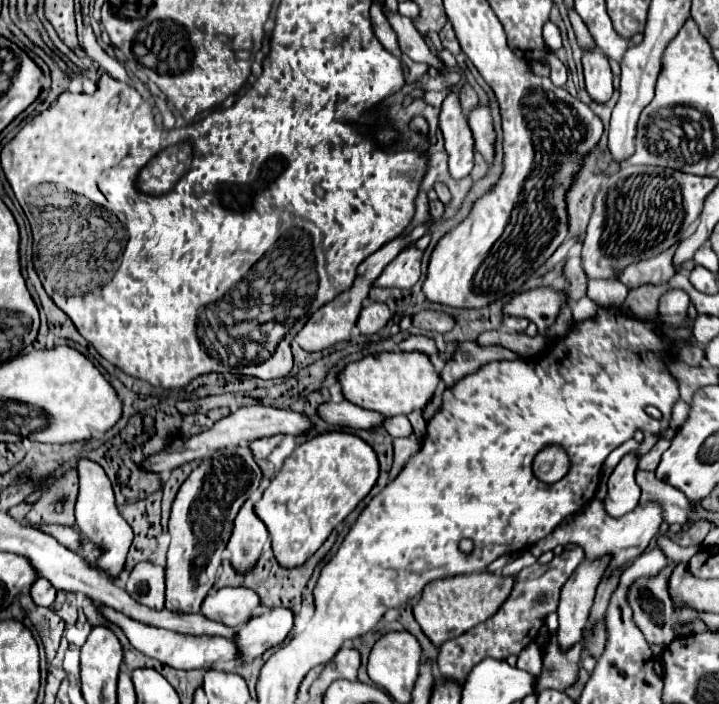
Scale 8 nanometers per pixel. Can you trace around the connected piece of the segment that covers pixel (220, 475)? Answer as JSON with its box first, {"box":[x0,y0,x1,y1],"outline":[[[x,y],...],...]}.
{"box":[166,445,262,613],"outline":[[[240,445],[234,449],[234,453],[226,455],[216,455],[206,461],[202,461],[190,477],[182,483],[182,487],[176,493],[176,499],[170,509],[170,519],[168,519],[168,533],[172,537],[170,549],[168,549],[168,559],[166,559],[166,609],[176,611],[176,613],[198,613],[200,605],[212,589],[216,573],[222,563],[222,551],[230,539],[232,533],[232,523],[242,507],[242,503],[250,497],[250,491],[260,485],[262,471],[254,461],[254,455],[248,445]]]}

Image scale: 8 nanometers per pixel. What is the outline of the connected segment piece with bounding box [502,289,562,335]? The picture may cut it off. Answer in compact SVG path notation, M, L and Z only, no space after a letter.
M530 289L510 297L508 303L504 303L502 313L534 319L534 323L538 325L538 333L546 335L546 329L554 323L558 315L560 303L562 295L554 289Z

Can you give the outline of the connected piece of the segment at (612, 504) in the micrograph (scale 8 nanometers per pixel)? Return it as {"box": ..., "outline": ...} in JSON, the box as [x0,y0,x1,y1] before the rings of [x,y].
{"box":[604,455,640,517],"outline":[[[626,455],[608,479],[608,495],[604,499],[604,509],[610,517],[622,517],[636,509],[640,501],[640,487],[634,481],[634,471],[638,469],[638,459]]]}

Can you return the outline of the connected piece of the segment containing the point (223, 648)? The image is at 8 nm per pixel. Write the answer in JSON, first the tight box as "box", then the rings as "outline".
{"box":[96,605,238,669],"outline":[[[96,605],[96,609],[114,625],[118,625],[124,635],[128,637],[128,641],[144,655],[158,659],[164,665],[170,665],[174,669],[202,669],[206,667],[206,663],[222,663],[222,661],[234,661],[238,657],[236,651],[236,643],[232,639],[226,637],[194,637],[194,635],[182,635],[182,633],[174,633],[168,629],[158,629],[158,627],[150,627],[144,623],[138,623],[136,619],[130,619],[124,613],[118,613],[106,605]]]}

